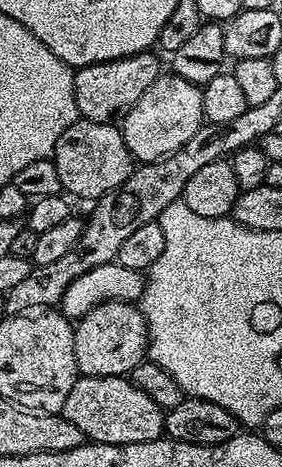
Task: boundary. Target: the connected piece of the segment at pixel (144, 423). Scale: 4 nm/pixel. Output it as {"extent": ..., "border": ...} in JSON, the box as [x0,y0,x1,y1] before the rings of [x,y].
{"extent":[60,376,165,446],"border":[[[125,376],[78,377],[71,392],[67,392],[67,400],[63,400],[60,414],[91,442],[116,446],[143,444],[165,434],[165,411]]]}

